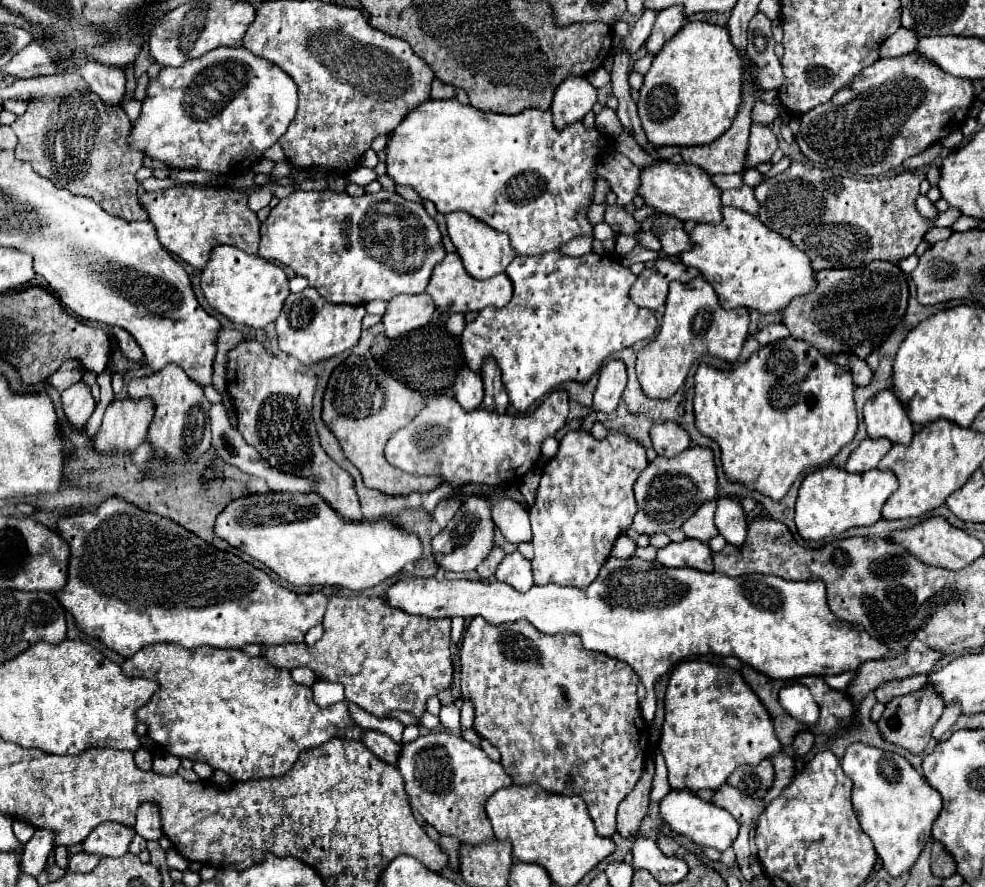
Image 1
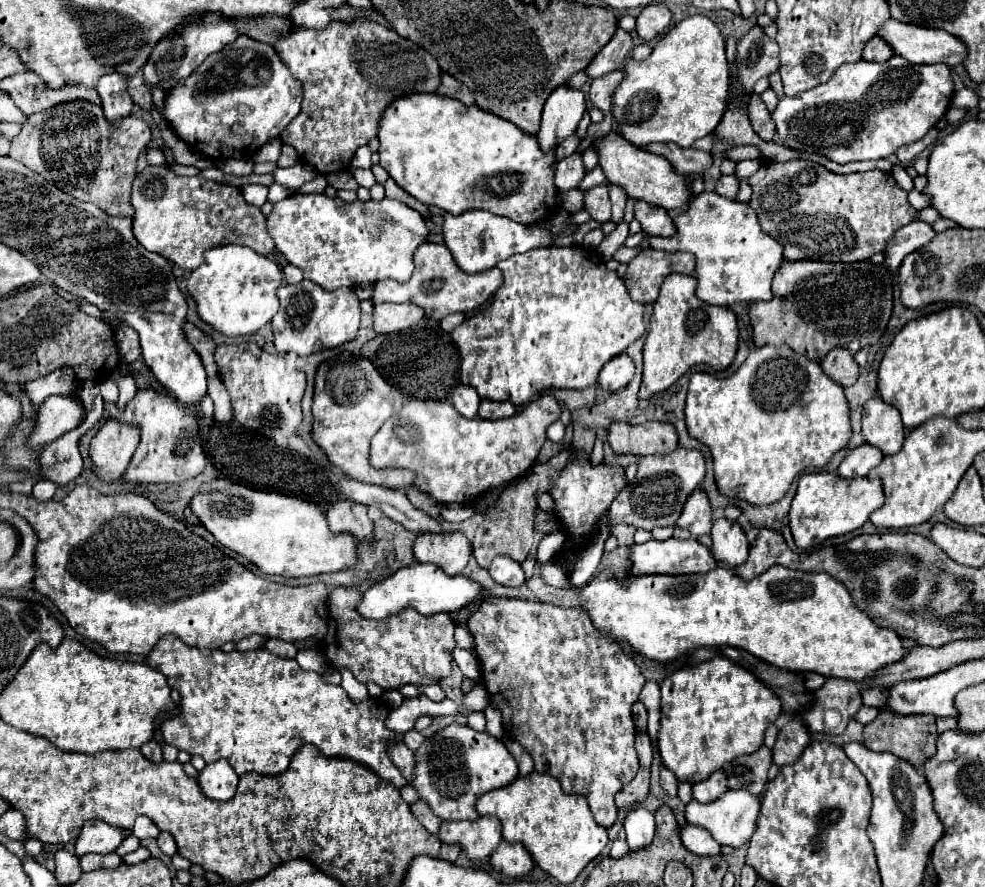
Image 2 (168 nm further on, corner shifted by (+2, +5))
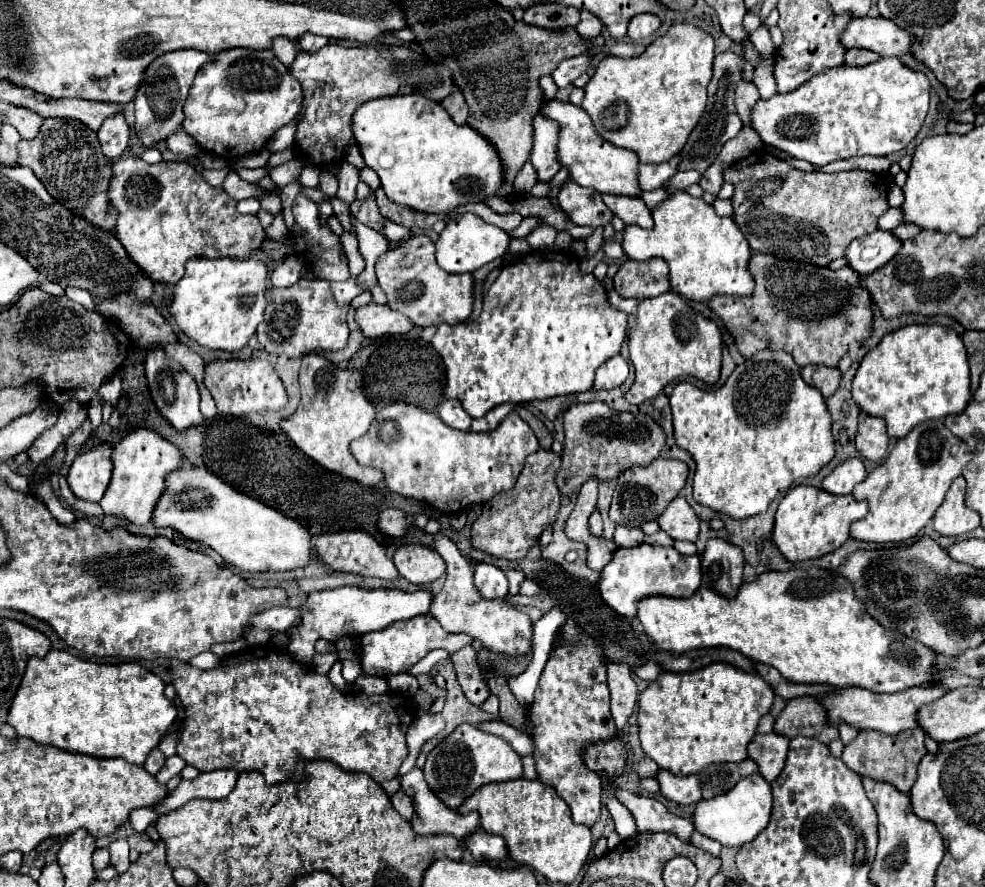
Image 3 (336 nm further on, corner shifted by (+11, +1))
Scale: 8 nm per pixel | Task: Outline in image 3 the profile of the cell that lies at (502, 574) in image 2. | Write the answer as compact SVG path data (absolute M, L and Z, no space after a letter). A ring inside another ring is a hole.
M489 563L475 565L475 587L487 599L503 599L509 591L509 581L505 571Z

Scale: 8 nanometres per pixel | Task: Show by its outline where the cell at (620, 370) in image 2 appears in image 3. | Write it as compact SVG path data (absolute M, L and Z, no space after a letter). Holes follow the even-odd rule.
M617 355L617 357L611 357L609 361L605 361L599 369L597 369L597 375L595 375L595 389L615 389L619 387L629 375L629 365L627 361Z

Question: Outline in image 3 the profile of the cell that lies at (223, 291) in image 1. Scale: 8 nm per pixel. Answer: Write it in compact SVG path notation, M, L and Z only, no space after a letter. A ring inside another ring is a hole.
M193 257L185 269L183 279L175 285L173 303L169 307L181 331L207 349L239 351L245 347L263 321L269 267L257 259Z

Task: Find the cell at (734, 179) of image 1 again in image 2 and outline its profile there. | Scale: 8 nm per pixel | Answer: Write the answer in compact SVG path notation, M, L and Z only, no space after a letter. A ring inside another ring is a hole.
M658 143L658 145L646 145L646 149L650 153L656 153L660 157L664 157L674 171L690 175L690 173L704 173L710 169L712 159L708 151L700 151L700 149L678 149L678 145L666 145L666 143Z

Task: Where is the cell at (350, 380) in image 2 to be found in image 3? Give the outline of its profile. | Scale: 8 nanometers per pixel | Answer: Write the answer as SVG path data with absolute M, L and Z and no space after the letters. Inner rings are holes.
M315 353L303 357L301 369L303 369L301 381L303 397L297 411L289 419L281 421L283 431L307 457L317 461L321 467L369 487L383 481L385 477L379 469L361 467L349 453L351 441L361 437L375 417L375 405L365 397L361 389L363 381L361 371L337 369L331 361Z

